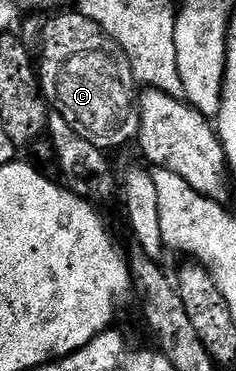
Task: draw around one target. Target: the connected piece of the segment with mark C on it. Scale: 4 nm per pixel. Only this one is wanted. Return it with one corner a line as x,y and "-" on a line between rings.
57,17
44,24
39,40
39,48
41,47
41,59
39,55
39,78
41,81
41,89
45,92
45,102
49,104
50,108
56,114
63,117
63,121
67,121
67,125
71,125
71,129
75,129
75,133
79,133
79,137
87,137
87,141
91,141
91,145
101,148
102,151
109,153
112,152
112,147
121,147
124,143
133,143
139,133
139,125
141,124
140,118
135,117
135,91
133,95
133,87
135,88
135,80
133,77
133,70
127,61
127,57
123,53
123,49
119,44
110,36
102,31
99,25
95,25
95,21
90,19
82,19
74,17
74,19
64,20

